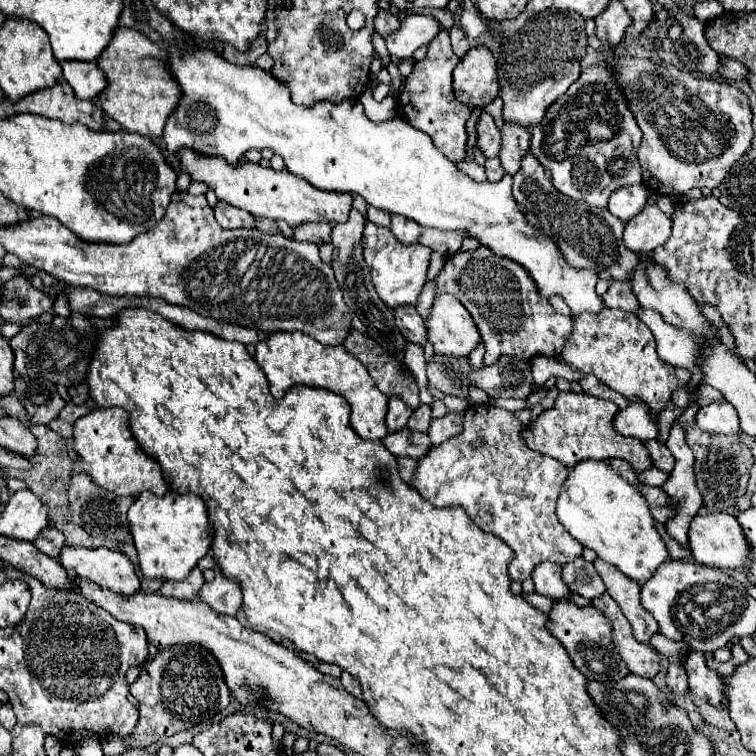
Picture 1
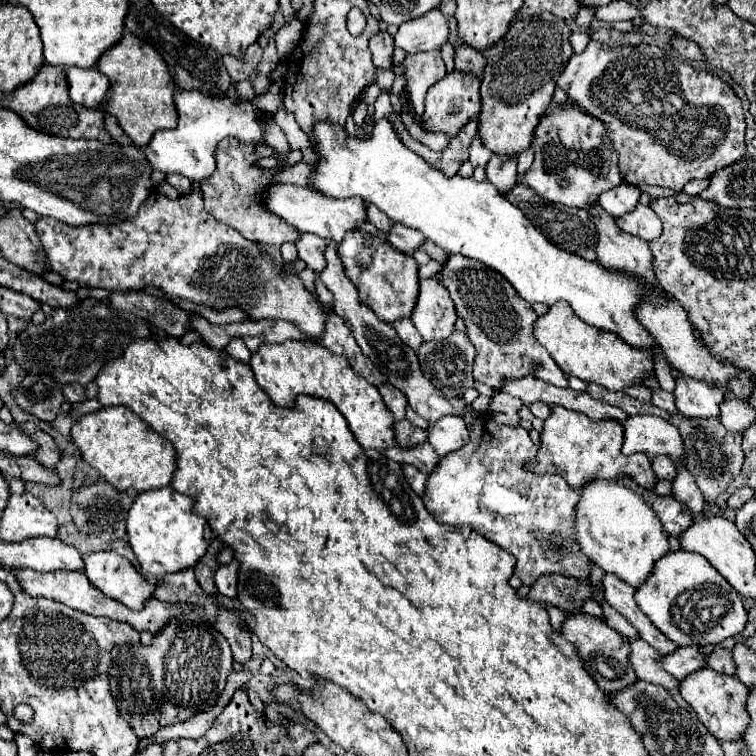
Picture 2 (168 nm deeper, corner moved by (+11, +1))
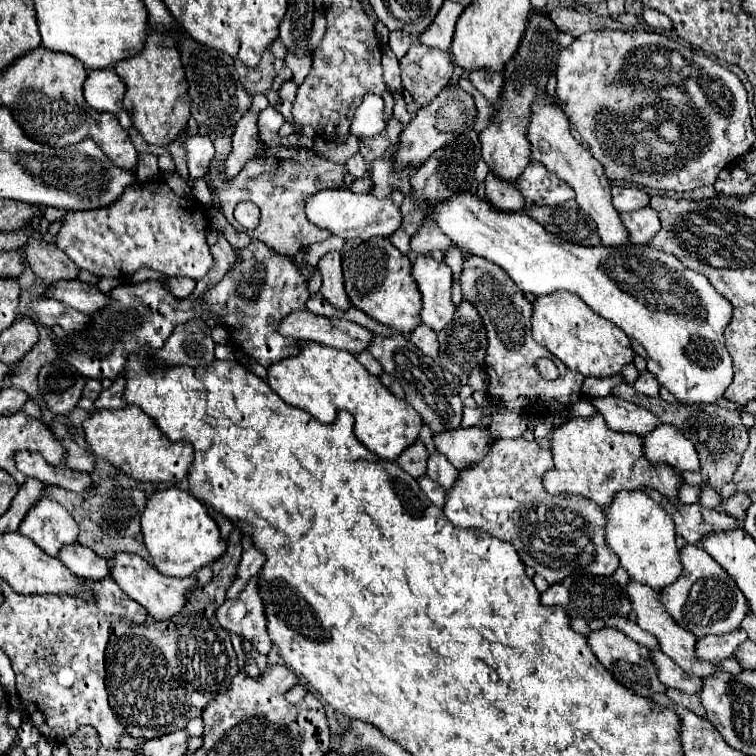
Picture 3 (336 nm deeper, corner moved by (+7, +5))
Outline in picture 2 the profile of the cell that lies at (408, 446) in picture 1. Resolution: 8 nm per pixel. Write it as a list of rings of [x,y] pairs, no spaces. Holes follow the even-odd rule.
[[[424,443],[424,445],[418,445],[414,449],[400,449],[400,447],[392,447],[392,449],[386,449],[384,455],[392,461],[400,461],[400,463],[410,463],[414,467],[418,467],[422,473],[430,475],[432,469],[436,469],[436,465],[440,463],[440,457],[436,455],[436,451],[432,449],[432,445]]]

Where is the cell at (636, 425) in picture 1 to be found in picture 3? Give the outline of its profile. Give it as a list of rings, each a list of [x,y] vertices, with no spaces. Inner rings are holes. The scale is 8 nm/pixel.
[[[660,423],[650,433],[642,437],[644,457],[648,461],[666,463],[678,471],[698,471],[698,455],[692,445],[678,429],[672,425]]]

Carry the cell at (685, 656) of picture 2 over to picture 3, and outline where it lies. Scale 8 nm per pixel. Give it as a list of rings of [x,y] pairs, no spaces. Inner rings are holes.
[[[730,631],[724,635],[706,635],[702,639],[698,639],[696,643],[696,657],[700,661],[718,665],[720,661],[728,659],[734,655],[734,651],[738,649],[738,645],[746,639],[746,631]]]

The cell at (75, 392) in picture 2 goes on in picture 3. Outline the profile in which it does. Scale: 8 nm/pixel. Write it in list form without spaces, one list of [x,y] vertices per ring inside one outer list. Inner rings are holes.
[[[86,379],[86,385],[84,385],[84,391],[82,391],[82,397],[88,397],[88,399],[96,399],[102,391],[102,385],[100,381],[96,379]]]

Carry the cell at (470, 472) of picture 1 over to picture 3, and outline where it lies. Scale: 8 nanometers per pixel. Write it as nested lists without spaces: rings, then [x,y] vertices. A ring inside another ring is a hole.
[[[524,437],[516,439],[496,439],[486,453],[486,457],[460,471],[460,477],[446,491],[446,503],[442,507],[444,515],[456,527],[478,527],[490,533],[496,539],[508,541],[516,547],[524,565],[532,567],[548,583],[562,581],[572,573],[588,575],[612,575],[618,569],[616,555],[604,545],[604,511],[596,503],[588,501],[582,495],[560,493],[556,497],[548,495],[542,485],[542,475],[552,467],[550,449],[542,449],[536,441],[526,441]]]

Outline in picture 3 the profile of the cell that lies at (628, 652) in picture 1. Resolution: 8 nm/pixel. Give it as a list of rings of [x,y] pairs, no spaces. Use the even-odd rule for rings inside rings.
[[[650,649],[650,659],[656,667],[658,679],[672,689],[684,691],[684,693],[698,693],[700,691],[700,677],[694,679],[694,675],[684,673],[684,669],[680,669],[668,655],[664,655],[660,649]]]

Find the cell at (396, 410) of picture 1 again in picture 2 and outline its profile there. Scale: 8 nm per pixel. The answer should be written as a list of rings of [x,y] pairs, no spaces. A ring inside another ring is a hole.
[[[390,383],[380,385],[378,391],[380,391],[380,395],[382,395],[386,407],[394,413],[394,419],[396,419],[396,421],[402,421],[402,419],[406,417],[406,397],[404,397],[404,393],[400,393],[400,391],[398,391],[396,387],[392,387]]]

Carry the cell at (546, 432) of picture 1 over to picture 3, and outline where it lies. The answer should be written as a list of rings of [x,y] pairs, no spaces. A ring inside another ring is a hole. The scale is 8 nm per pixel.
[[[598,413],[586,419],[570,417],[552,431],[550,443],[554,453],[554,469],[544,473],[544,487],[550,495],[576,493],[600,507],[606,507],[616,491],[652,487],[660,491],[668,501],[678,501],[678,487],[682,485],[680,475],[668,465],[646,461],[642,457],[640,437],[634,433],[612,431]]]

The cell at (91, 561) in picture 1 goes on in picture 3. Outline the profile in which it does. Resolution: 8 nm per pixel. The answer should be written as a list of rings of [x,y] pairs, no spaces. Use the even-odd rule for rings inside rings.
[[[116,553],[110,561],[110,575],[108,575],[120,589],[134,601],[138,601],[156,621],[164,621],[176,613],[186,603],[186,589],[194,583],[194,577],[188,579],[176,579],[176,577],[166,577],[160,571],[156,571],[152,565],[148,565],[140,555],[132,553]]]

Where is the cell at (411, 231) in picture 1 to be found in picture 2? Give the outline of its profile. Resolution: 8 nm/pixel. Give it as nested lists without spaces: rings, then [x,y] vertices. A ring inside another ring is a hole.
[[[394,225],[392,231],[388,233],[388,243],[406,255],[412,255],[420,245],[424,245],[424,241],[426,237],[420,231],[404,225]]]

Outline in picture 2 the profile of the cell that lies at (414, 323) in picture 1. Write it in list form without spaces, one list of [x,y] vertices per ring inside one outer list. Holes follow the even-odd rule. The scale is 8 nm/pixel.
[[[410,319],[396,321],[396,323],[392,323],[392,327],[396,329],[396,333],[400,335],[400,339],[402,339],[406,345],[410,345],[412,349],[418,351],[418,347],[422,345],[422,337],[420,337],[420,333],[416,331],[416,327],[414,327],[414,323],[412,323]]]

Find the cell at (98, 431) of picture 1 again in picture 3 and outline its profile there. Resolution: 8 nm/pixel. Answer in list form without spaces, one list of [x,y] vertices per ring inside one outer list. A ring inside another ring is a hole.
[[[136,405],[122,409],[104,409],[92,413],[84,423],[84,433],[90,449],[96,457],[106,459],[124,475],[154,485],[178,485],[190,469],[194,449],[188,441],[170,441],[156,423]]]

